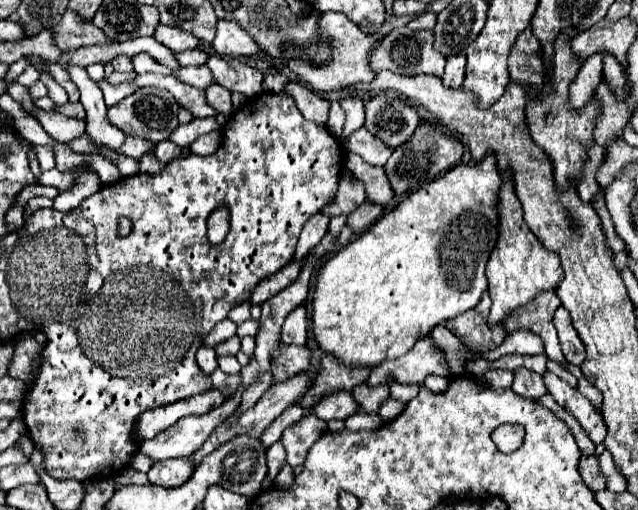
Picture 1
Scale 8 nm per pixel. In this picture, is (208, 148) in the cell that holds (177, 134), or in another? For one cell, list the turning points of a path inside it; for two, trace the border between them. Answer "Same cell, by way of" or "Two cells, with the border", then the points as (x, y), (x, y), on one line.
Two cells, with the border (187, 150), (189, 146), (196, 139), (199, 139), (202, 135), (215, 132), (216, 129), (221, 128)

